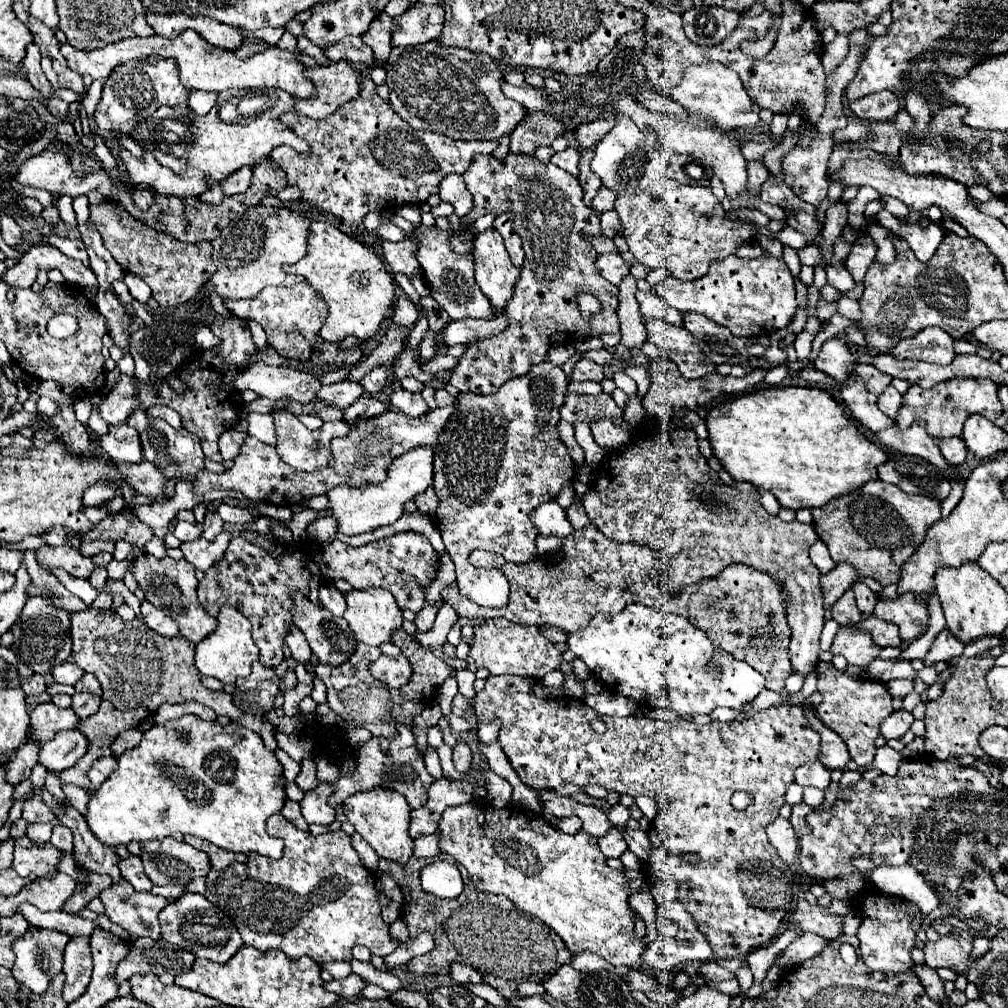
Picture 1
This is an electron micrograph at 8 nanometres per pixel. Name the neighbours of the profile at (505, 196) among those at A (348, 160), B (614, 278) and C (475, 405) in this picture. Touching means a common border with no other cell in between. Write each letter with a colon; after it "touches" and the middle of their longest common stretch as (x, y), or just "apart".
A: touches (473, 158)
B: touches (601, 276)
C: touches (504, 383)

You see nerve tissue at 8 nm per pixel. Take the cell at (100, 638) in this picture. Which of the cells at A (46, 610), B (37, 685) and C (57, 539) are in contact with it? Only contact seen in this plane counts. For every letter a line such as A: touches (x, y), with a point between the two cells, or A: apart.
A: touches (70, 637)
B: apart
C: apart

